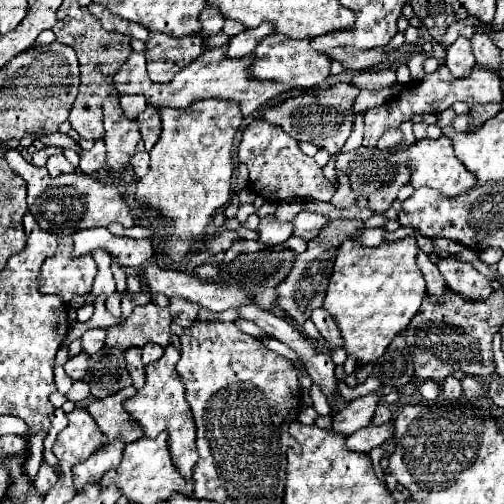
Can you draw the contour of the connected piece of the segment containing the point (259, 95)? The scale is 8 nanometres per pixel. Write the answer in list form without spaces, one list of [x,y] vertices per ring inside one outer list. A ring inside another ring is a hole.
[[[225,47],[209,49],[209,51],[203,51],[203,55],[197,61],[193,61],[191,65],[181,69],[171,83],[163,85],[163,83],[155,83],[147,77],[147,61],[145,61],[143,53],[133,53],[125,61],[121,71],[115,75],[115,83],[123,83],[121,85],[123,95],[133,95],[133,93],[143,95],[147,99],[147,103],[155,109],[163,109],[163,107],[185,109],[193,101],[217,97],[217,99],[225,99],[225,101],[235,101],[241,107],[243,117],[249,117],[253,111],[259,109],[259,105],[265,105],[275,95],[291,89],[291,85],[283,85],[283,83],[259,83],[259,81],[249,79],[247,65],[251,65],[251,59],[253,59],[251,55],[241,57],[241,59],[229,59],[225,55]]]

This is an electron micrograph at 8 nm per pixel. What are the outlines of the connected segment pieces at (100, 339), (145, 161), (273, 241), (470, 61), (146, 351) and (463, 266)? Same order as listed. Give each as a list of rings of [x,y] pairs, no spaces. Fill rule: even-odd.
[[[89,329],[83,337],[81,337],[81,341],[83,341],[83,351],[85,353],[89,353],[89,355],[93,355],[93,353],[97,353],[103,345],[105,345],[105,335],[107,335],[107,329]]]
[[[139,147],[137,153],[133,155],[133,159],[131,159],[131,167],[135,169],[135,175],[137,175],[139,179],[147,173],[147,169],[149,169],[149,153],[147,153],[143,147]]]
[[[263,217],[257,229],[257,235],[259,235],[257,241],[263,245],[277,245],[287,241],[291,237],[291,231],[293,227],[289,223],[281,223],[273,217]]]
[[[459,37],[449,49],[447,49],[447,61],[445,65],[455,77],[467,77],[475,65],[475,57],[471,53],[471,43],[467,37]]]
[[[155,343],[143,345],[143,363],[145,365],[149,365],[149,363],[161,359],[161,357],[163,357],[163,347],[161,345],[155,345]]]
[[[449,255],[449,257],[439,257],[437,267],[447,285],[457,293],[461,293],[463,297],[483,299],[487,297],[487,293],[493,292],[491,287],[493,277],[485,277],[483,273],[479,273],[473,263]]]

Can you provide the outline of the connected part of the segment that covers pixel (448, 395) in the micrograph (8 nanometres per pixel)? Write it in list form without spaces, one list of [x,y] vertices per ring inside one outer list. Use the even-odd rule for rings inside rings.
[[[447,377],[447,379],[445,379],[445,383],[441,385],[441,393],[443,393],[443,397],[445,397],[447,401],[457,401],[457,399],[463,395],[459,379]]]

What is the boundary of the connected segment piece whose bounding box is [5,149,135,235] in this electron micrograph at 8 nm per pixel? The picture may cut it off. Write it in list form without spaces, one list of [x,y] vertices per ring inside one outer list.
[[[7,149],[7,163],[15,173],[19,173],[27,181],[27,203],[31,215],[39,221],[39,227],[53,235],[73,235],[81,229],[89,227],[107,227],[111,223],[119,223],[123,227],[133,227],[135,217],[131,215],[127,203],[121,199],[121,193],[115,185],[103,183],[97,177],[85,175],[81,171],[67,173],[61,177],[51,177],[45,167],[35,167],[27,163],[17,149]]]

